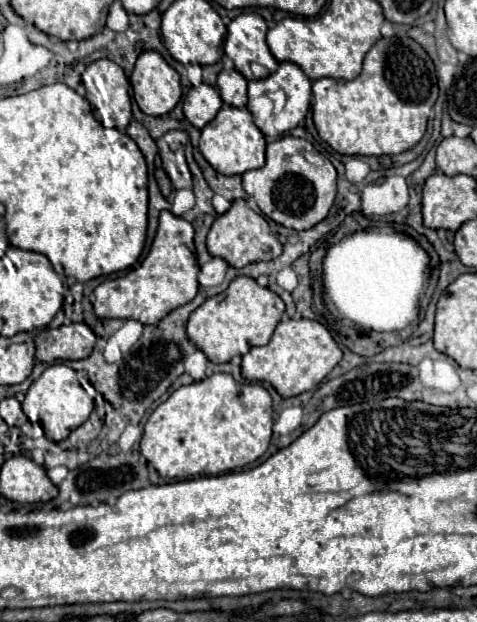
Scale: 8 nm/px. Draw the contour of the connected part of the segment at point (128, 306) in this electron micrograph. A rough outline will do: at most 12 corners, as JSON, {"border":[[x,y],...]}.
{"border":[[170,211],[138,269],[94,289],[100,319],[156,323],[198,293],[194,227]]}

